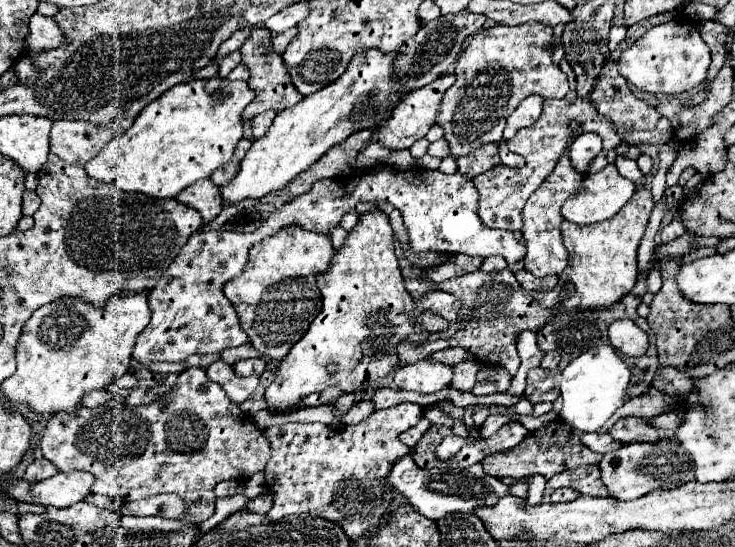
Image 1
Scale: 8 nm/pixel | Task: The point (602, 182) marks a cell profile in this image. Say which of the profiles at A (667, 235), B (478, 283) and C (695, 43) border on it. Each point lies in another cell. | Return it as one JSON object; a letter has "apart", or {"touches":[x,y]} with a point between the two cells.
{"A":"apart","B":{"touches":[607,218]},"C":"apart"}

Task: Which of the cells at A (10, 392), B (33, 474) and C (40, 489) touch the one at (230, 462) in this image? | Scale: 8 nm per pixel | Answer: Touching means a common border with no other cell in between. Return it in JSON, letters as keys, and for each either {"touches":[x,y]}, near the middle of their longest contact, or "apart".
{"A":{"touches":[67,412]},"B":{"touches":[52,463]},"C":{"touches":[83,470]}}

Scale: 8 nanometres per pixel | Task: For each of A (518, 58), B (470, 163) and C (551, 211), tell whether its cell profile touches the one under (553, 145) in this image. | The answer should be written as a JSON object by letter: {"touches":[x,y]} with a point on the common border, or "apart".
{"A":{"touches":[567,83]},"B":{"touches":[487,170]},"C":{"touches":[539,186]}}

